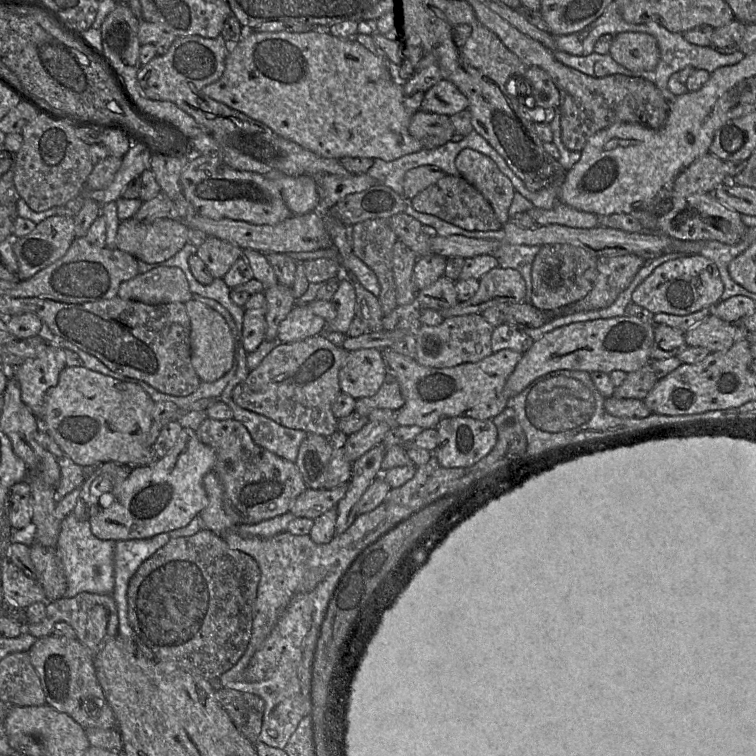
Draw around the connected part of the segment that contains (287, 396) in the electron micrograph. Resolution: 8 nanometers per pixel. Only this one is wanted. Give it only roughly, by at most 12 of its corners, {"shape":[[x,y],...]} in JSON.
{"shape":[[278,343],[233,389],[241,408],[334,437],[349,351]]}

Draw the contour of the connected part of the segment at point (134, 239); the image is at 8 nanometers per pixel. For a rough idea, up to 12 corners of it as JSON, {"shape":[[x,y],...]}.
{"shape":[[174,216],[119,224],[116,247],[148,264],[189,242]]}

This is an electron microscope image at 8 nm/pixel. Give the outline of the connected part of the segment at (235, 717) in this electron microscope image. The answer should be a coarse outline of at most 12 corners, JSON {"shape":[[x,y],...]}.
{"shape":[[223,686],[216,698],[238,731],[254,745],[264,700]]}

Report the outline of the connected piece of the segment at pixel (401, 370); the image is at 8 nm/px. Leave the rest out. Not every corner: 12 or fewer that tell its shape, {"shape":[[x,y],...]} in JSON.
{"shape":[[381,350],[399,426],[493,419],[523,354],[435,368]]}

